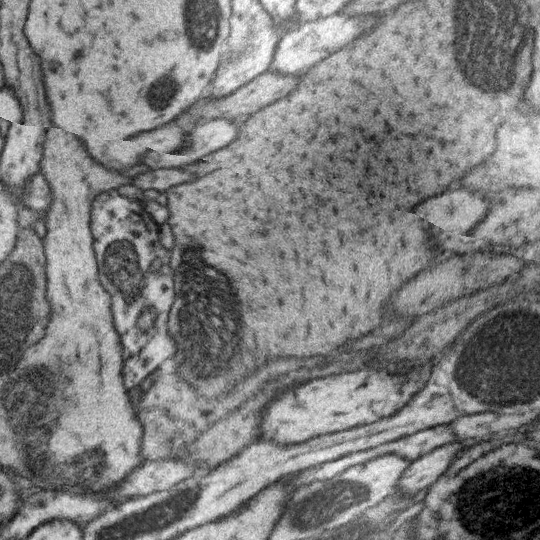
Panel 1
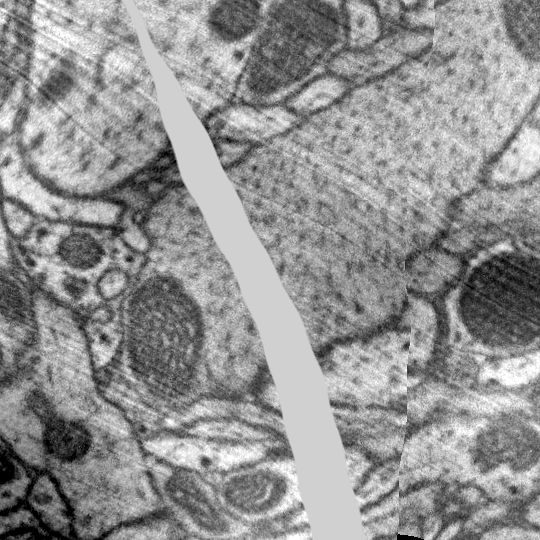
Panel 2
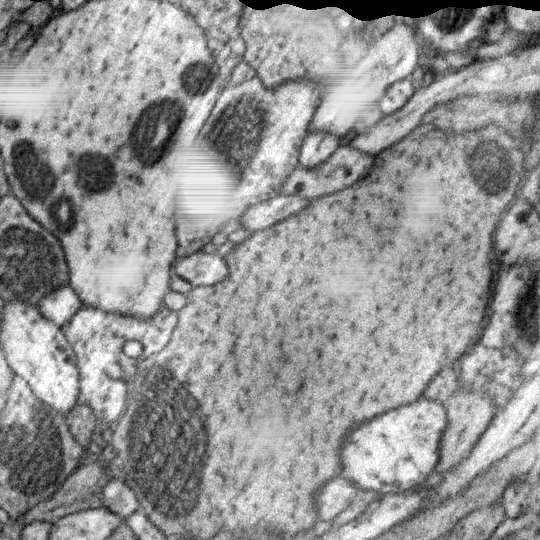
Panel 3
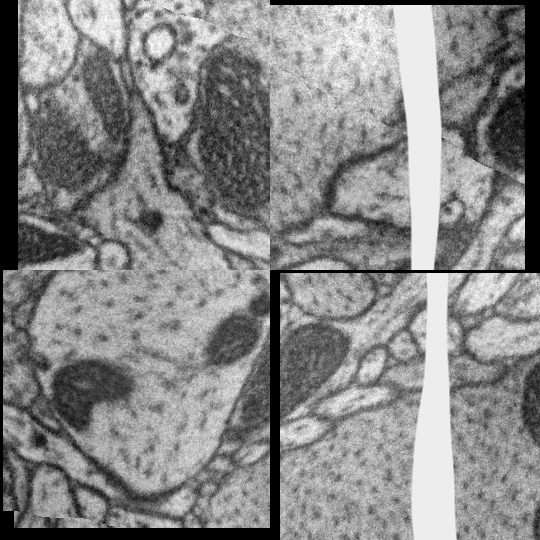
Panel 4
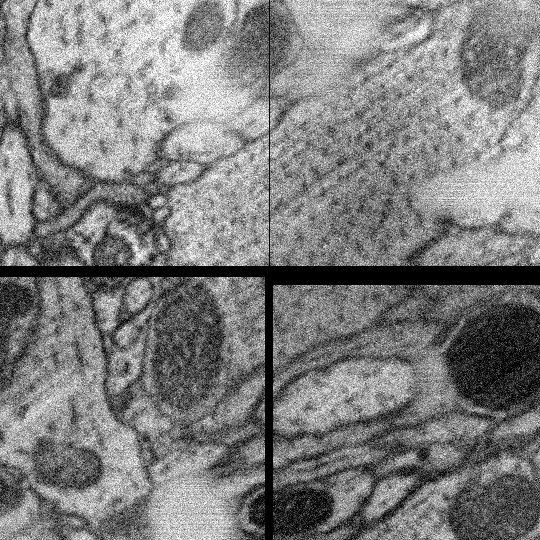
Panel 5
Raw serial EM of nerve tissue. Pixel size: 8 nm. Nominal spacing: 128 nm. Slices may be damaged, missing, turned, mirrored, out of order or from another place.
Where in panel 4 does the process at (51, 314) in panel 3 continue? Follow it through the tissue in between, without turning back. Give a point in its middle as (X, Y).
(91, 506)

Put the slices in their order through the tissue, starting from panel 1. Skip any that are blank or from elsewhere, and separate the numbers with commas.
1, 5, 2, 4, 3

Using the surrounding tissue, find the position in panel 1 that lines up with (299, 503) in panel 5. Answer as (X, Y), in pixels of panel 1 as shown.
(307, 504)

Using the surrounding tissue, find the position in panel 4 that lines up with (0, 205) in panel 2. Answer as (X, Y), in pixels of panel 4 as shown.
(71, 482)

